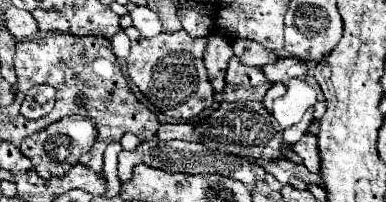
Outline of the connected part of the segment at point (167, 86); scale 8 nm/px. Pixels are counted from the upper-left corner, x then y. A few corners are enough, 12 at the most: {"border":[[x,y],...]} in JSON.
{"border":[[184,30],[132,46],[128,78],[158,112],[186,122],[212,106]]}

